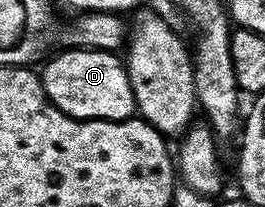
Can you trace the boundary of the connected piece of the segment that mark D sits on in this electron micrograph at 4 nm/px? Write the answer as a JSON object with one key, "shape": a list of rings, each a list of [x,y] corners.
{"shape":[[[65,49],[45,68],[40,68],[45,96],[64,115],[73,119],[127,119],[134,114],[129,73],[124,62],[112,51]]]}

